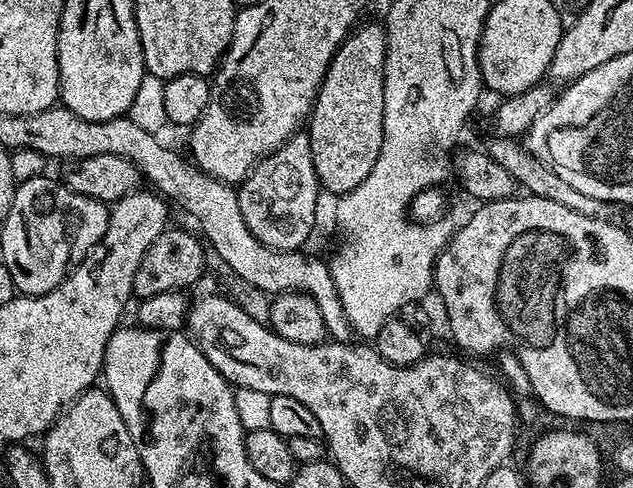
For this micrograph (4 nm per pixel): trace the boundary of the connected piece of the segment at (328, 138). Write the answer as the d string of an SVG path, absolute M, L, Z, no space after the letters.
M375 22L361 26L348 33L331 58L327 75L319 86L309 115L311 159L315 175L319 177L320 187L334 196L342 196L364 185L370 179L367 177L375 174L377 156L383 147L383 69L387 59L387 32L380 23L379 26Z

